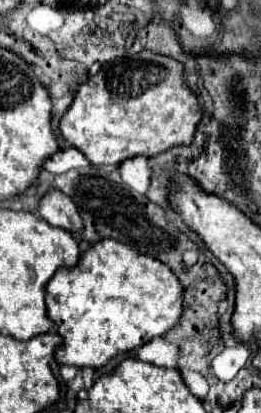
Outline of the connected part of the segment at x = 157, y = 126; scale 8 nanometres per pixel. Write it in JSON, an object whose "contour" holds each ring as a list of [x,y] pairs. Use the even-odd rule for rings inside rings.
{"contour":[[[150,50],[108,62],[108,74],[102,72],[90,78],[88,82],[80,84],[74,94],[74,106],[70,106],[60,118],[60,132],[70,146],[78,148],[90,160],[90,164],[118,166],[122,160],[132,156],[154,156],[170,146],[190,144],[196,124],[202,118],[196,96],[184,84],[182,64]]]}

